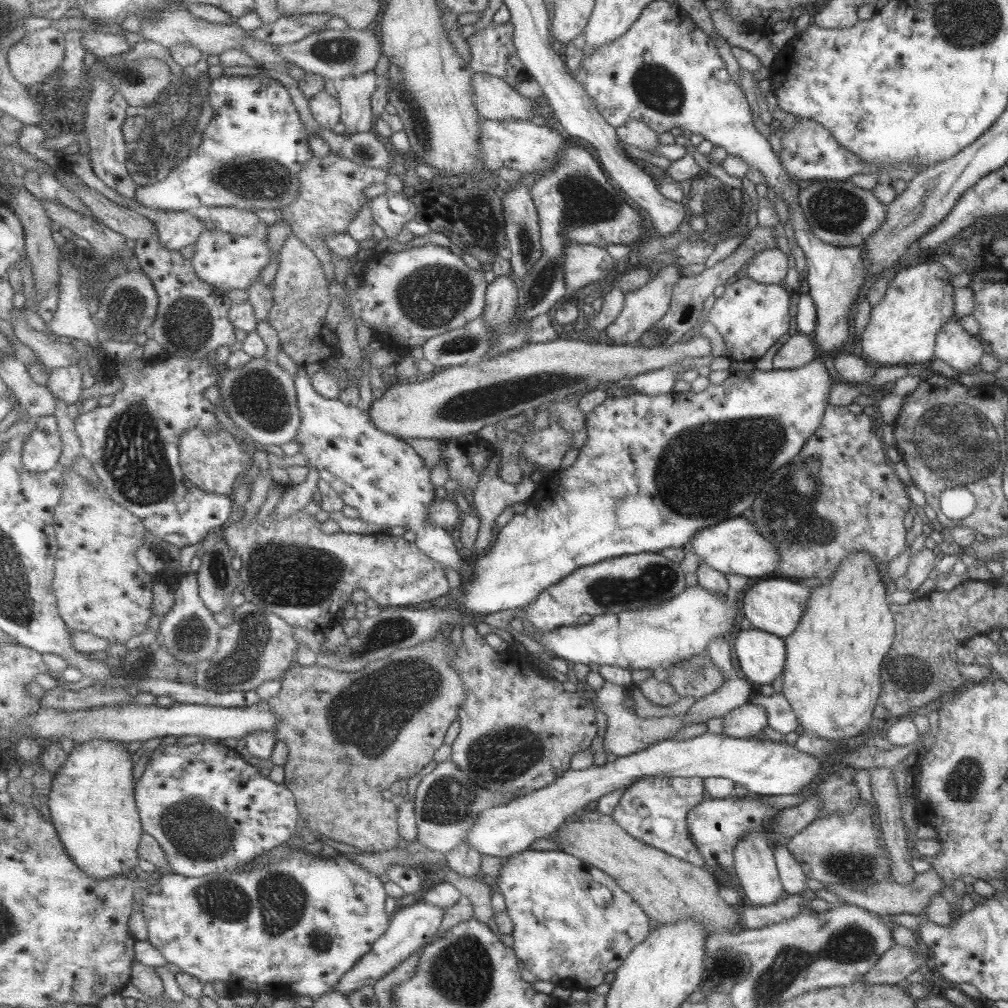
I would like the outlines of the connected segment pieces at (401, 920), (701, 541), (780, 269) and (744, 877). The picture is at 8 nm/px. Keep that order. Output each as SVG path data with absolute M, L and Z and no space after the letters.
M424 900L424 902L416 902L411 906L403 907L396 914L392 914L390 929L379 940L375 941L373 950L367 953L355 968L345 974L346 977L339 982L339 986L335 986L335 991L341 992L343 995L349 995L353 991L361 989L361 987L369 985L375 987L381 978L393 972L393 969L397 968L401 962L432 942L432 938L441 929L447 910L449 909L433 906L433 904Z
M737 516L719 520L717 524L698 530L688 547L699 560L706 562L713 569L724 575L729 573L746 576L752 582L759 580L761 576L775 576L780 556L772 541L767 540L755 528L754 523Z
M768 248L747 262L747 276L761 284L779 285L791 266L790 257L776 248Z
M748 832L744 839L733 848L731 856L733 859L732 870L735 873L737 885L743 889L743 905L747 909L757 905L773 904L785 896L778 878L773 849L767 845L762 834Z

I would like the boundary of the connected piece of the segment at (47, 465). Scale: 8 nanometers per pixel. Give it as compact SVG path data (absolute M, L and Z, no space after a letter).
M55 415L41 417L29 440L25 440L24 465L33 473L45 473L58 468L63 446L59 419Z

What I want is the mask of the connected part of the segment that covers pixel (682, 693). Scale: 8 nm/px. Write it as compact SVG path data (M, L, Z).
M706 652L682 660L666 671L666 681L680 698L693 696L695 700L699 700L725 682L720 670L710 661Z

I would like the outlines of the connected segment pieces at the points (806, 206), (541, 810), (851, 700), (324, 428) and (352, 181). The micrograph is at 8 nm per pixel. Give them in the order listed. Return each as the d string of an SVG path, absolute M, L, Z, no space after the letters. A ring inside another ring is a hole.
M820 180L810 181L798 190L798 205L802 210L802 217L808 226L808 232L821 242L840 246L861 245L864 240L874 233L882 222L885 222L886 205L881 204L870 190L859 188L849 180Z
M707 731L685 740L660 740L645 750L617 757L601 766L592 765L585 770L568 770L549 786L486 810L471 829L465 844L475 847L482 855L511 857L521 854L527 851L535 840L559 832L567 818L587 808L591 800L597 801L600 796L626 787L639 777L728 778L736 785L746 788L749 794L779 796L799 794L809 786L809 782L815 780L819 772L821 763L818 758L797 751L786 742L757 737L731 738Z
M866 553L850 554L847 558L844 558L828 580L822 581L819 587L813 587L807 599L804 613L801 615L795 630L783 639L783 643L785 643L785 662L781 674L783 678L781 693L793 709L798 722L797 728L827 741L839 741L841 738L849 738L849 736L860 734L861 730L867 726L867 722L873 721L871 712L873 712L873 706L879 703L882 681L880 668L882 660L888 654L893 643L895 625L891 611L888 609L888 602L885 601L887 595L885 595L883 583L881 583L881 578L875 570L878 564L879 562L874 562Z
M305 367L298 369L295 376L298 391L299 407L302 408L302 429L295 441L301 445L300 452L306 456L306 466L310 469L316 468L320 478L326 480L341 495L345 505L357 509L362 520L373 522L382 526L385 531L393 526L401 526L416 534L415 542L418 547L430 555L445 568L453 568L463 574L463 559L465 556L459 554L459 548L453 542L451 530L430 523L429 511L435 502L435 486L431 483L431 469L425 466L423 458L415 452L411 444L404 440L381 431L375 427L371 415L367 410L361 410L350 406L340 399L326 398L315 391L312 378L307 376Z
M330 151L322 159L313 157L299 174L299 179L302 180L301 194L293 204L281 210L282 218L291 224L291 232L315 251L323 263L326 277L330 282L335 280L335 258L333 258L334 252L325 245L326 236L347 234L351 221L358 216L363 206L370 204L372 200L367 198L363 190L371 184L385 182L387 176L389 174L385 169L363 165L335 151Z

